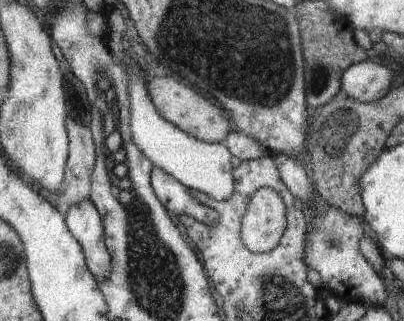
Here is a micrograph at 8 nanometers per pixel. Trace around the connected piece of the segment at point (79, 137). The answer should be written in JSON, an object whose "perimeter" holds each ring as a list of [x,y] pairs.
{"perimeter":[[[70,115],[66,117],[69,149],[65,166],[65,183],[61,192],[52,199],[61,213],[84,199],[90,198],[91,176],[95,167],[95,147],[88,125],[80,125]]]}

